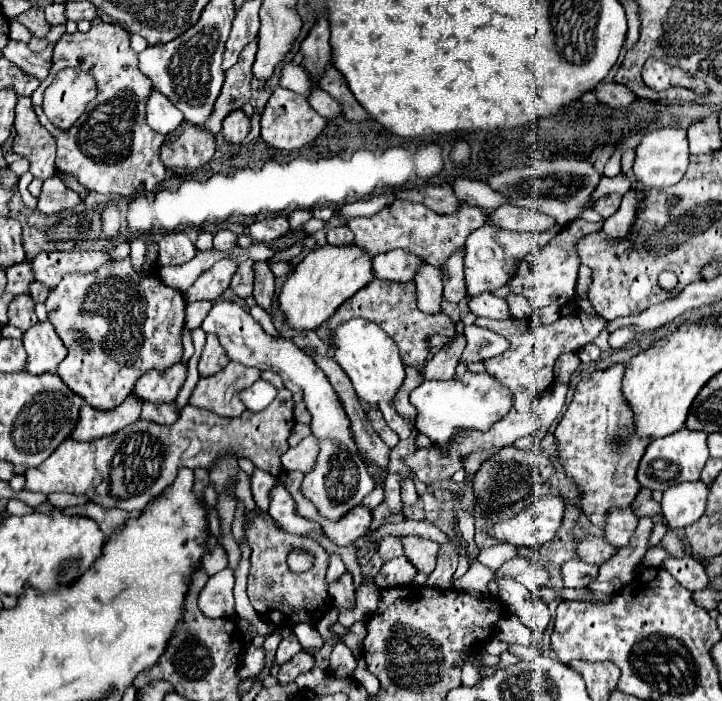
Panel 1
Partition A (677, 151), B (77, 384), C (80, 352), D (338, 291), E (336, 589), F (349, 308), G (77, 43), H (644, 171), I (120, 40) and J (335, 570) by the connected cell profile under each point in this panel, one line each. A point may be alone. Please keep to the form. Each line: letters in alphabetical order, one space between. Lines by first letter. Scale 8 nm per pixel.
A H
B C
D
E
F
G I
J

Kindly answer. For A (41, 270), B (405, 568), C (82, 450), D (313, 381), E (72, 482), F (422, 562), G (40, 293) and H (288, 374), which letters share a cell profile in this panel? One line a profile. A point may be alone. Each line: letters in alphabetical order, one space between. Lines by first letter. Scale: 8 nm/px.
A
B
C E
D H
F
G

